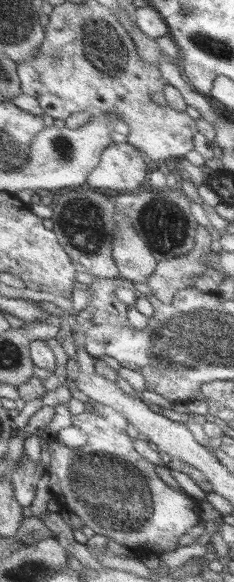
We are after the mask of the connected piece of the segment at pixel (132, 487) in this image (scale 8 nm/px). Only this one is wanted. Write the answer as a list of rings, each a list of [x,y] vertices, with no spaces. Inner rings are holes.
[[[99,402],[93,408],[94,411],[85,411],[73,417],[73,425],[84,429],[89,435],[86,446],[72,450],[59,437],[58,443],[54,443],[54,461],[48,473],[52,476],[51,486],[57,501],[80,516],[96,534],[110,537],[130,550],[142,555],[156,554],[152,552],[154,547],[162,552],[176,551],[180,537],[200,525],[202,507],[198,505],[199,501],[186,491],[182,493],[170,487],[160,477],[158,467],[136,451],[134,439],[128,435],[129,420],[121,412]]]

